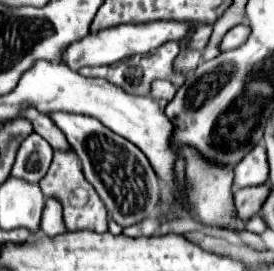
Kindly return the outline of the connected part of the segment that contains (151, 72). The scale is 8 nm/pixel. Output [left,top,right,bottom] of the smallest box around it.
[78,44,184,96]

